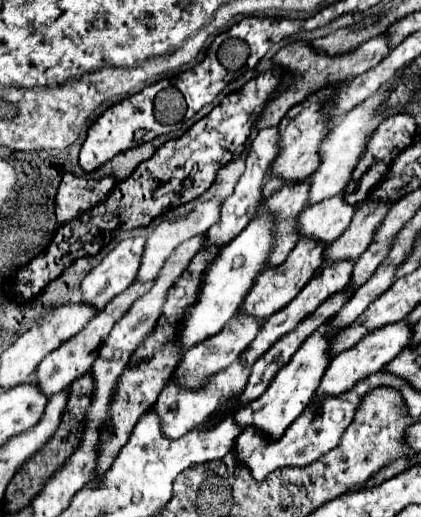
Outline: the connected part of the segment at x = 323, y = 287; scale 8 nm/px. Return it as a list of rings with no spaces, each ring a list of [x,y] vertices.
[[[340,261],[340,263],[334,263],[334,265],[326,267],[326,269],[322,269],[316,277],[312,277],[312,279],[302,287],[302,291],[300,291],[284,309],[280,309],[278,313],[274,313],[272,317],[266,319],[266,323],[260,327],[256,339],[254,339],[254,341],[248,345],[248,349],[240,355],[242,363],[244,363],[246,367],[252,367],[260,355],[264,355],[282,335],[294,331],[296,325],[298,325],[304,317],[308,317],[310,313],[314,313],[322,301],[326,301],[326,299],[328,299],[330,295],[334,295],[334,293],[340,293],[340,289],[344,289],[346,283],[348,283],[348,279],[350,279],[350,269],[352,269],[352,265],[354,265],[354,263],[350,263],[350,261]]]

